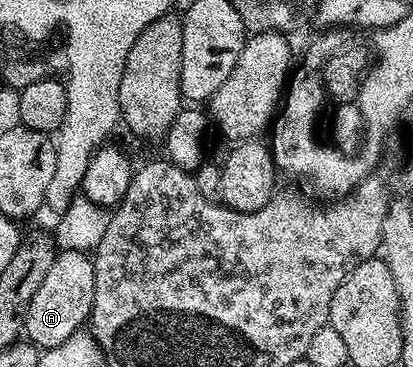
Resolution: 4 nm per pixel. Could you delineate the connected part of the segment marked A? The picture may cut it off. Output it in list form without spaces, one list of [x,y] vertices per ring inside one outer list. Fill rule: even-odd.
[[[64,249],[56,252],[53,259],[53,267],[45,274],[45,279],[41,279],[41,287],[33,291],[33,299],[29,299],[27,314],[23,320],[23,333],[26,340],[34,345],[36,349],[52,349],[61,347],[69,335],[80,332],[88,324],[93,307],[93,295],[95,294],[95,263],[86,252],[78,253],[72,249]]]

